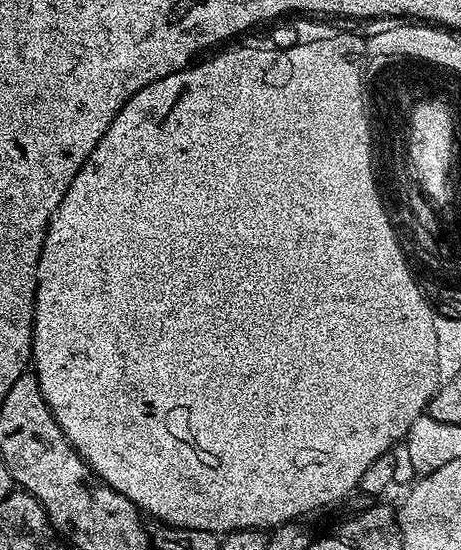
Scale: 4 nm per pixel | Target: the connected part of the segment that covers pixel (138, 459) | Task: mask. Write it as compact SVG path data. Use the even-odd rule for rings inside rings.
M305 21L294 27L279 27L268 35L262 35L262 30L259 29L252 30L234 40L237 55L215 55L211 63L196 62L195 71L175 71L169 79L162 79L133 93L133 97L125 101L117 117L113 117L109 129L105 129L105 137L97 141L97 149L89 153L82 172L73 177L71 188L67 190L61 205L57 205L51 222L47 224L35 274L35 324L31 346L33 373L45 401L51 405L57 425L61 425L65 437L74 442L77 453L95 470L96 476L117 489L117 493L129 497L129 501L133 501L140 512L147 514L148 511L155 521L168 527L209 529L216 533L226 533L250 527L274 529L280 523L302 520L302 515L319 511L322 507L345 498L351 490L354 492L365 469L369 469L369 465L373 465L377 457L388 454L394 443L402 444L406 440L413 421L424 415L432 397L440 388L436 380L435 334L431 311L428 311L427 303L420 298L411 275L405 270L395 239L391 239L391 227L387 227L387 219L383 219L383 211L379 211L375 187L371 187L371 170L367 167L367 123L363 116L363 106L359 103L359 70L354 61L360 54L361 35L331 35L335 29L325 23L328 22L315 22L315 31L311 31L311 35L305 29Z

